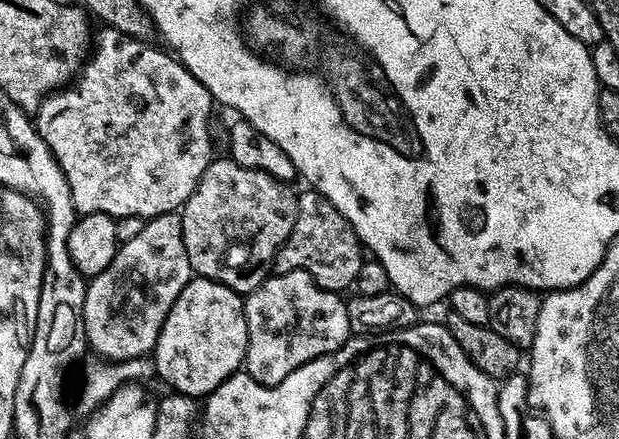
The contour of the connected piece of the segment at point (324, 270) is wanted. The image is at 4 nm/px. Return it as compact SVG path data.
M315 192L308 193L304 195L301 193L296 199L294 228L276 254L275 273L285 274L295 270L304 270L319 286L336 288L341 282L342 285L351 287L359 274L362 263L362 256L360 256L362 243L351 232L335 234L332 230L347 231L349 229L348 221L341 216L338 208L334 208L334 204L330 204L328 198Z

